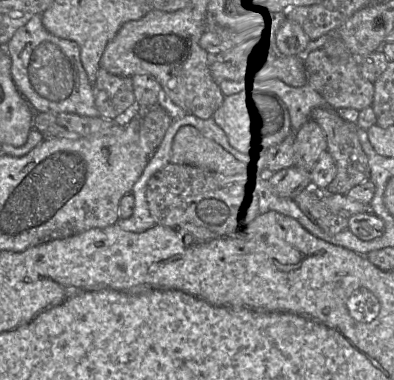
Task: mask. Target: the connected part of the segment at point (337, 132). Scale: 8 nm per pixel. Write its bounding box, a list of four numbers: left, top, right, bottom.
[311,105,370,195]

